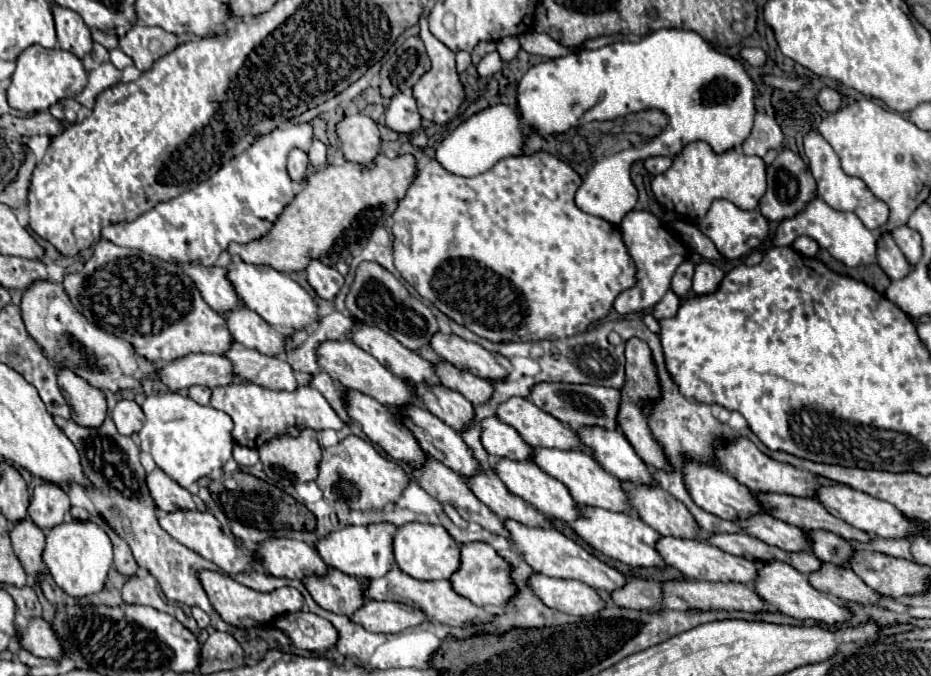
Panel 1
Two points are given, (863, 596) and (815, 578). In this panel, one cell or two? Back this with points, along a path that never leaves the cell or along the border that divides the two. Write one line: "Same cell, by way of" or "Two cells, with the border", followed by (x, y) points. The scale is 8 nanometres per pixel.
Same cell, by way of (839, 589)

